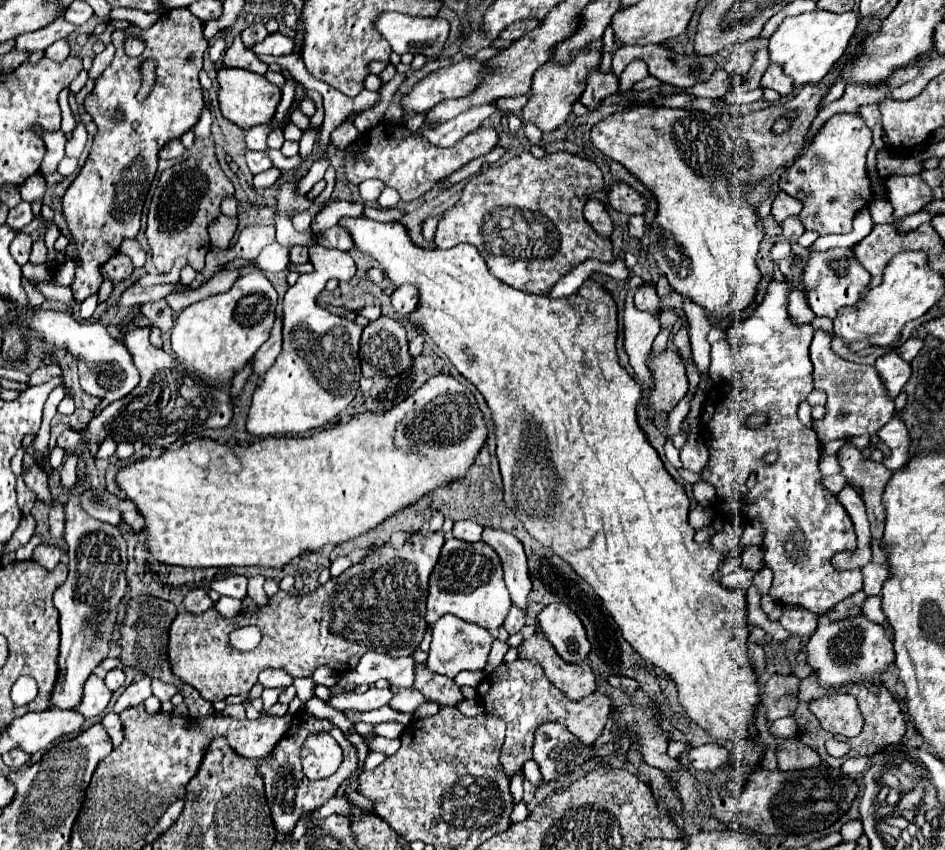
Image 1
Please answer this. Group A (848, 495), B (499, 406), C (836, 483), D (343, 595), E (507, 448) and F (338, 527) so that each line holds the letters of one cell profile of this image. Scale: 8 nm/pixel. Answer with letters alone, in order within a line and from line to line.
A
B E
C
D
F

